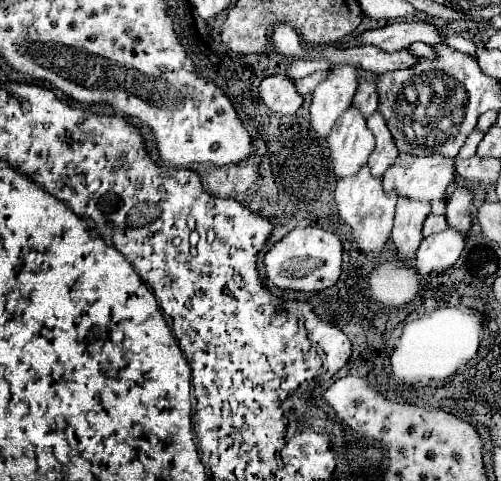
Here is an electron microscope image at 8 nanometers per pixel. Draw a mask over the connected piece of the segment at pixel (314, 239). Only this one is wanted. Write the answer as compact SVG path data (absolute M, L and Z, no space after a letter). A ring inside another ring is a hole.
M304 227L294 229L284 235L278 243L274 243L264 255L264 271L266 281L282 291L324 291L332 287L340 277L342 265L342 243L336 235L320 229L320 227Z

